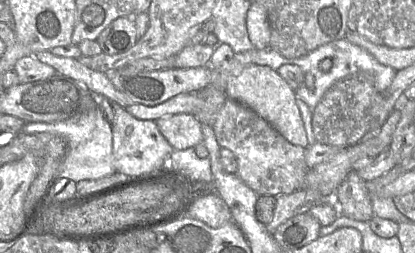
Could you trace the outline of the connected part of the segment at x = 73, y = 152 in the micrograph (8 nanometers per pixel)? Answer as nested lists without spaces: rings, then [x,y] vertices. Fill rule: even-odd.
[[[100,108],[88,110],[69,119],[53,123],[26,122],[21,132],[27,134],[51,133],[56,135],[56,140],[63,139],[67,144],[67,154],[63,162],[59,165],[57,176],[52,182],[61,178],[68,178],[75,182],[100,179],[116,172],[112,152],[112,128]]]

